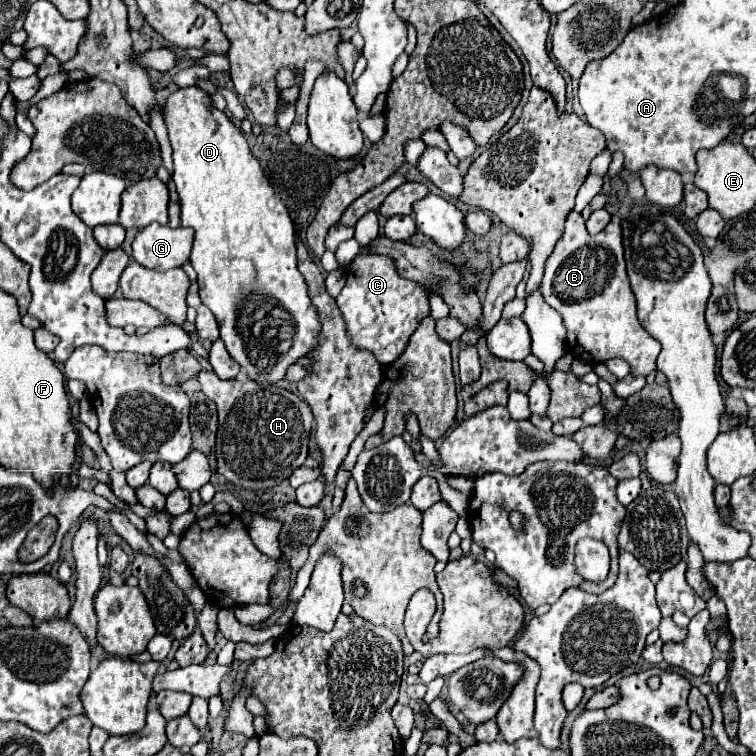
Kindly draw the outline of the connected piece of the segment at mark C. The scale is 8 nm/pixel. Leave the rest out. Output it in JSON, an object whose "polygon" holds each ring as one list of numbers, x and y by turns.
{"polygon":[[356,256,346,268,346,286,336,298,336,304,344,314,348,336,354,344,374,352,378,362,390,364,400,358,400,352,404,352,404,340,410,340,420,320,430,312,426,290,424,284,400,278,388,256]]}

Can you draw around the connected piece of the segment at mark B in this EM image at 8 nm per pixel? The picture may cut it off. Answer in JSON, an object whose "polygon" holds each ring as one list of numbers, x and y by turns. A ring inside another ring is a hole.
{"polygon":[[574,210,566,220,564,238,546,260,540,292,544,302,556,308,564,318,568,352,576,360,598,364,612,358,624,358,632,366,632,376,648,376,656,370,660,342,654,340,636,318,636,300,626,276,618,216,614,216,602,232,590,236,582,214]]}

